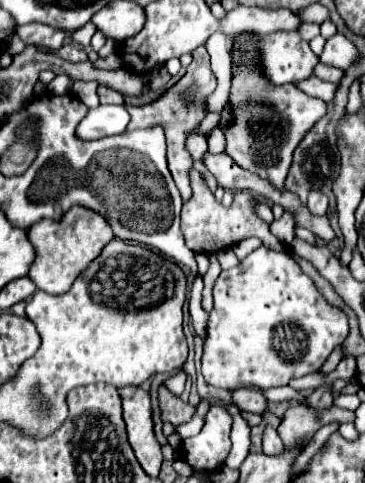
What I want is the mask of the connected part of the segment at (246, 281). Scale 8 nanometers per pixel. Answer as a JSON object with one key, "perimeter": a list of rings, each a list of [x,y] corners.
{"perimeter":[[[259,247],[249,253],[237,267],[221,271],[213,287],[213,309],[207,321],[207,339],[203,351],[203,377],[209,385],[227,391],[243,387],[271,389],[287,385],[295,377],[317,373],[335,347],[349,335],[347,315],[329,305],[317,291],[313,279],[305,275],[299,263],[283,251]]]}

